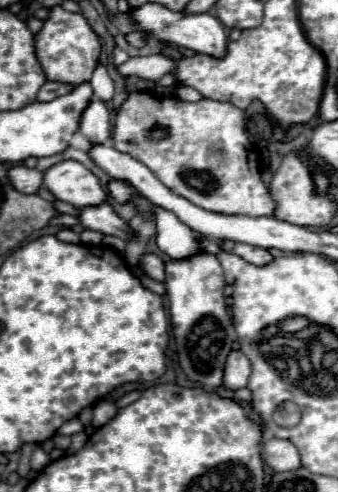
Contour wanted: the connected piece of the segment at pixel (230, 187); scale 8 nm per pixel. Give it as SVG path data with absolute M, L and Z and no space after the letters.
M130 93L128 99L120 105L118 117L114 121L114 147L148 165L152 173L168 189L188 199L190 203L204 207L206 211L224 213L224 215L262 217L262 215L272 215L276 207L260 177L256 149L246 135L246 115L242 109L234 107L232 103L222 103L212 99L186 103L176 97L156 99L146 93Z

